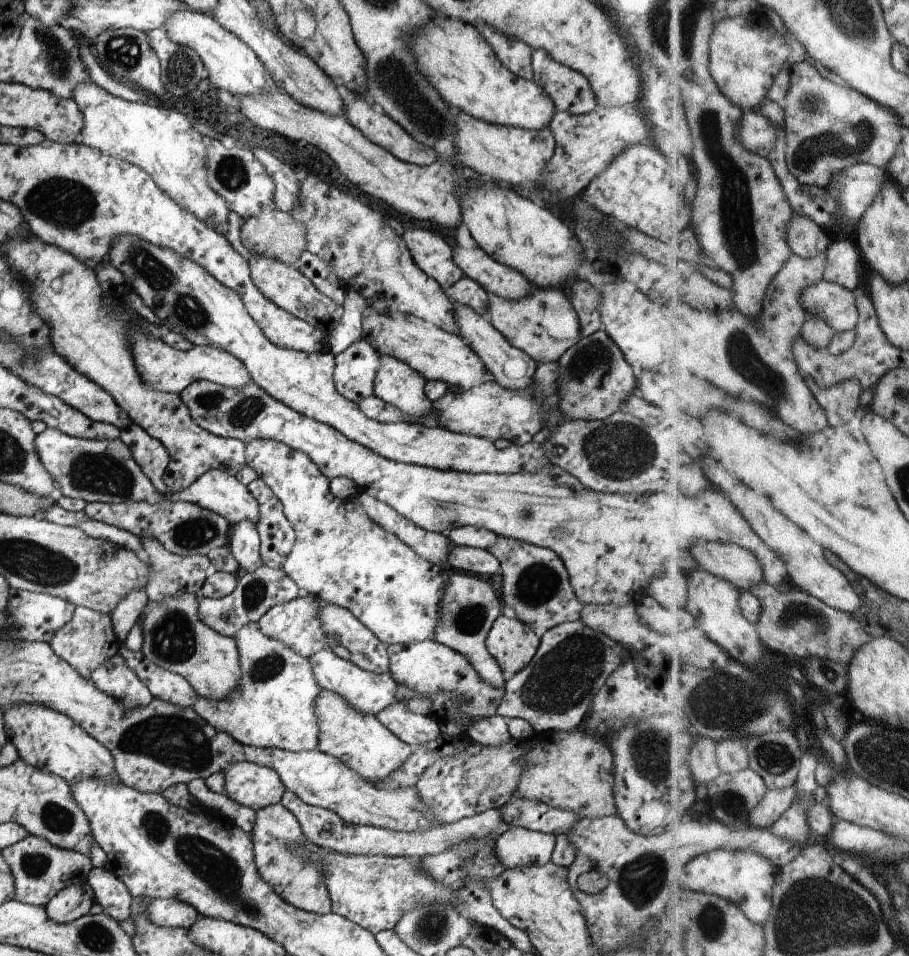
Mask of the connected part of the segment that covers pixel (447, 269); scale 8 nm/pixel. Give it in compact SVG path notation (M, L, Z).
M405 230L401 238L413 264L430 279L435 280L444 292L463 276L462 270L452 260L452 249L431 230Z

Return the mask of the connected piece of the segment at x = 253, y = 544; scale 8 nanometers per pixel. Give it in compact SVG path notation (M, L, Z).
M249 521L234 524L227 542L233 558L245 572L253 572L262 560L259 556L259 539L256 526Z

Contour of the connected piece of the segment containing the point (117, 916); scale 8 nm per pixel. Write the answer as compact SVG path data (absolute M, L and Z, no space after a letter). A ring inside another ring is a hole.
M91 867L85 882L91 887L96 907L116 921L124 921L131 913L128 888L112 873L104 872L103 867Z

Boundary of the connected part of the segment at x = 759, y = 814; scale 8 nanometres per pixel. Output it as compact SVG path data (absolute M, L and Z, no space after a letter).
M795 786L784 789L769 789L764 799L751 811L748 823L758 829L769 829L794 803L797 796Z

